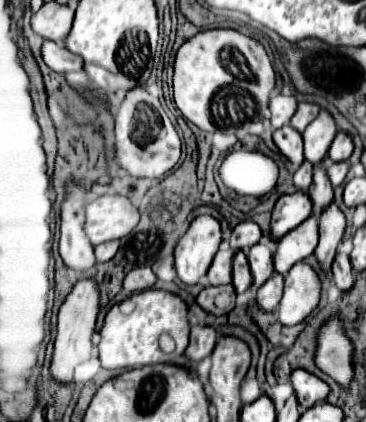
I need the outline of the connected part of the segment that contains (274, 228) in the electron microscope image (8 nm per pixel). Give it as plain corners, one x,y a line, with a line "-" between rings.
296,191
290,195
280,195
272,209
270,241
280,241
286,233
296,229
310,215
312,215
312,203
306,193

